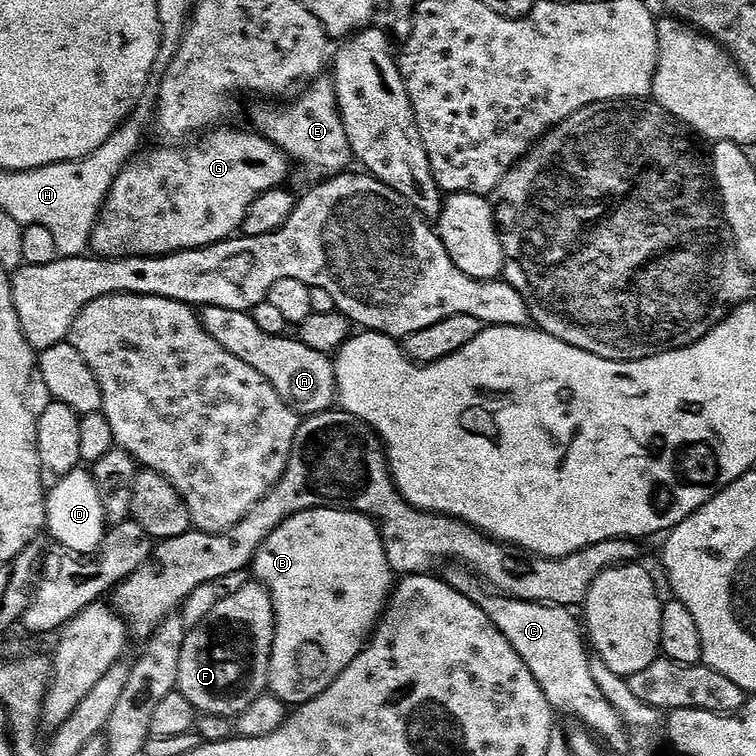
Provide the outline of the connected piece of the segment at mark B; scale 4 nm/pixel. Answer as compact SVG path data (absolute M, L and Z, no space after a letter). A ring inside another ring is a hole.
M315 508L294 514L275 528L256 552L255 579L272 594L276 637L268 671L271 691L285 705L299 706L322 694L354 662L384 614L394 587L394 573L386 558L375 520L346 508Z

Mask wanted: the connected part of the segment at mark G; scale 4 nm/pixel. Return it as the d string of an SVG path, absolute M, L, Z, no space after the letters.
M255 130L220 131L201 135L187 146L160 146L164 148L156 148L148 153L145 151L127 164L122 174L118 174L114 186L110 186L110 194L92 231L91 251L100 258L171 256L173 252L209 248L211 244L233 239L244 227L250 202L266 194L266 190L279 188L285 183L290 161L283 150L274 146L274 142Z

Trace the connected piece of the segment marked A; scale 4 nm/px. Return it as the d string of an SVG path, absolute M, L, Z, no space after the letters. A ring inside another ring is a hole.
M207 306L199 313L200 324L222 346L242 358L250 370L258 370L274 390L285 400L288 407L294 409L301 417L316 416L327 412L334 404L334 360L331 355L310 350L298 338L288 340L287 335L271 336L258 327L251 314L238 310L222 310L222 306Z

